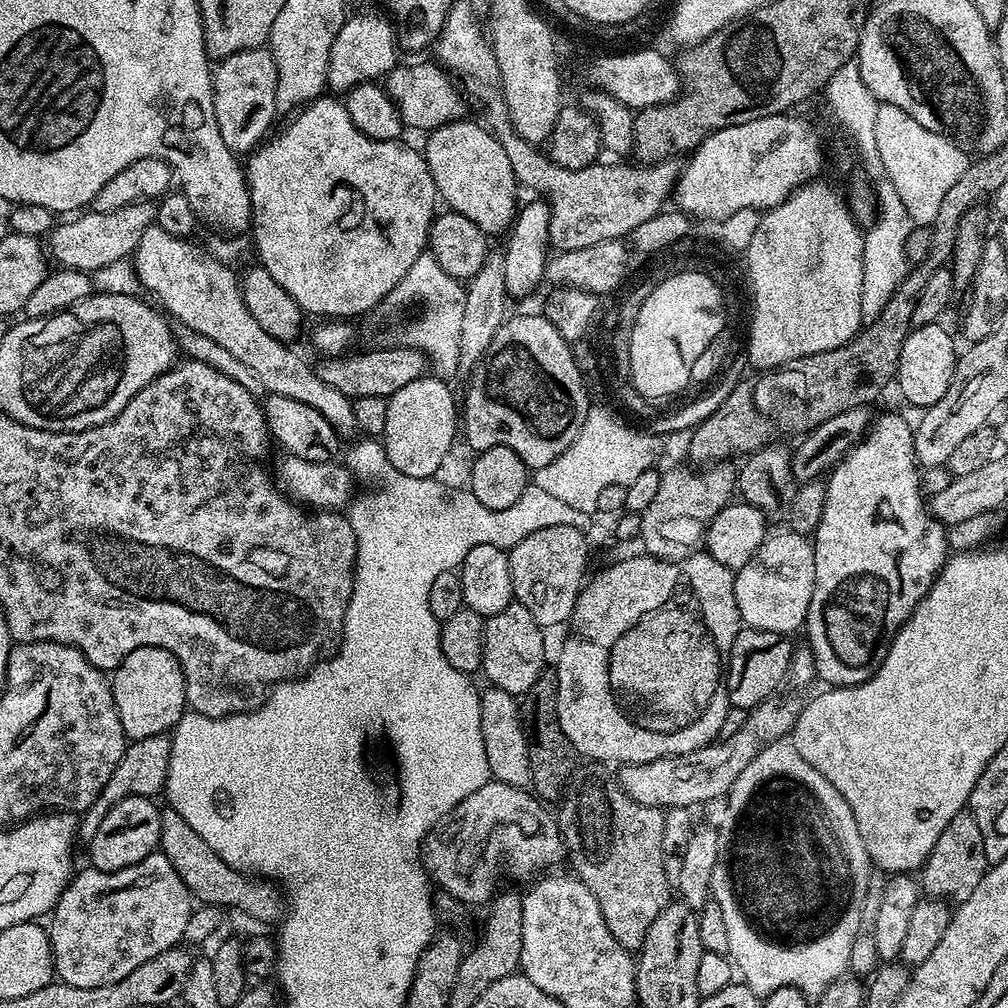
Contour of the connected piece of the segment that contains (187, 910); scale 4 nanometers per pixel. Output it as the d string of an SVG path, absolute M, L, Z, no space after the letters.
M154 851L146 858L142 858L142 862L138 862L134 866L126 866L117 872L100 872L91 866L85 868L85 872L77 871L73 875L69 884L65 886L64 893L57 898L57 904L50 913L50 920L52 920L52 928L50 927L52 963L55 975L63 983L70 986L110 986L110 982L119 982L122 978L126 978L126 974L138 970L138 966L142 966L142 962L150 962L150 958L162 954L162 950L170 950L181 943L187 919L194 911L194 899L183 884L182 878L178 876L178 871L174 870L169 858L164 856L161 851Z

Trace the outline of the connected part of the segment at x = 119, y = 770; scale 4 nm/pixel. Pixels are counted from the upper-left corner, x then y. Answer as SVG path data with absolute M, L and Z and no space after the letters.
M151 735L150 738L133 740L123 754L122 761L115 767L114 773L103 787L102 794L89 808L84 809L79 817L78 836L84 842L91 842L94 834L98 834L98 826L102 826L102 818L117 802L128 797L146 796L155 797L164 789L165 779L169 772L170 750L172 749L171 739L166 735Z

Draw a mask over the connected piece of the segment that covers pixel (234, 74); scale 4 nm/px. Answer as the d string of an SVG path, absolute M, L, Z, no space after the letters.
M261 46L225 56L217 64L220 65L215 65L214 68L212 97L218 134L222 134L222 142L226 142L231 152L251 153L269 135L268 127L271 126L272 119L277 119L278 116L278 70L274 66L274 58L267 47Z

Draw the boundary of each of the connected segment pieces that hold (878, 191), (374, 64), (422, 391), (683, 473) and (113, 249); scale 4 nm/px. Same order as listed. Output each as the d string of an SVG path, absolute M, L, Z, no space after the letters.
M880 178L874 187L874 219L864 232L864 265L862 266L862 317L871 322L879 318L882 310L888 305L894 290L904 281L910 261L904 249L910 238L914 223L902 199L887 178Z
M360 12L357 16L349 15L345 19L334 38L334 46L330 46L327 87L333 93L346 94L359 84L379 81L397 66L398 32L393 21L387 15L384 16Z
M425 374L388 397L382 443L396 472L410 474L410 478L435 477L439 473L436 471L443 466L452 443L458 440L458 400L452 397L448 383L439 375Z
M716 462L707 470L672 468L661 475L658 494L640 518L639 539L644 540L643 551L647 555L658 560L681 560L705 543L708 523L734 496L734 468L730 465L728 462Z
M152 202L131 204L113 212L88 210L75 218L65 219L68 220L65 224L57 223L47 237L46 244L49 244L47 247L50 249L51 259L55 263L57 260L60 268L73 268L79 272L95 274L102 266L110 266L110 262L131 257L138 242L142 242L142 234L146 234L155 218L156 206Z

